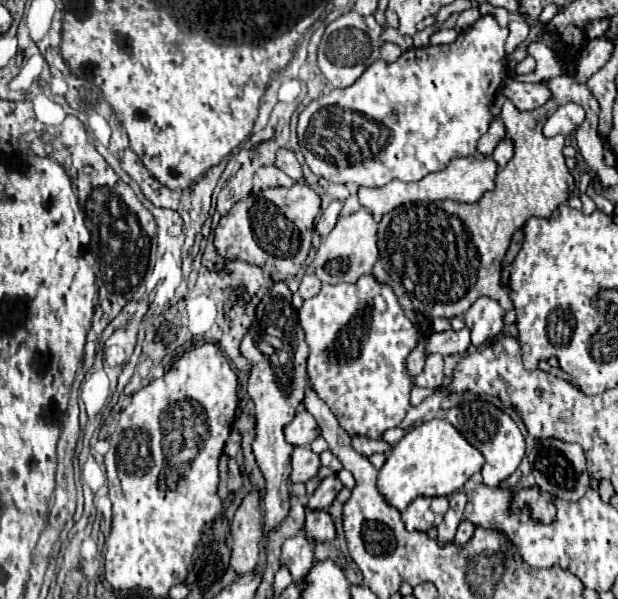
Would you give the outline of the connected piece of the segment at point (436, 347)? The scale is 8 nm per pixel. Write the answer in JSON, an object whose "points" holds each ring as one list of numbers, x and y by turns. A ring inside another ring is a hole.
{"points":[[462,328,458,332,448,330,442,334,428,334,428,344,426,344,426,354,466,354,470,348,470,330]]}

